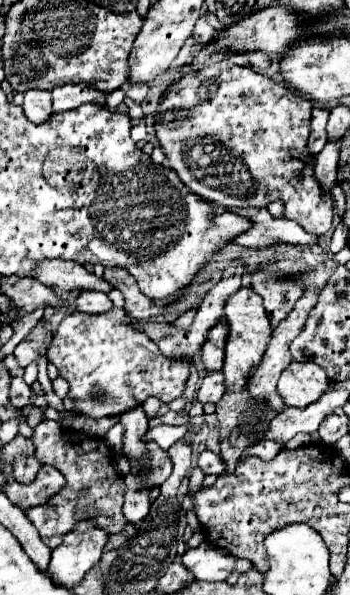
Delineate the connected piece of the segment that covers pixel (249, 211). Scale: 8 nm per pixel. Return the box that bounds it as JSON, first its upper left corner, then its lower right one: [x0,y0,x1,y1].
[210,202,318,248]

